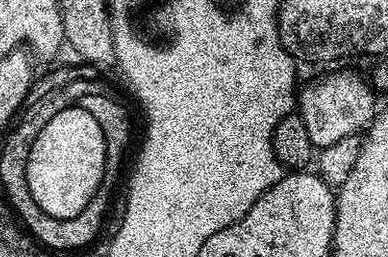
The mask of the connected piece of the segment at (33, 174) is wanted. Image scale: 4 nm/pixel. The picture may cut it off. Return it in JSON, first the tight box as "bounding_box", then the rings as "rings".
{"bounding_box":[27,107,107,221],"rings":[[[68,107],[65,111],[57,111],[45,127],[39,129],[39,134],[33,139],[33,147],[29,151],[27,160],[27,182],[29,191],[41,207],[41,211],[48,218],[60,221],[61,219],[73,219],[85,211],[89,199],[97,191],[97,187],[103,183],[105,172],[105,159],[107,148],[105,147],[105,135],[99,126],[99,121],[85,107]]]}

